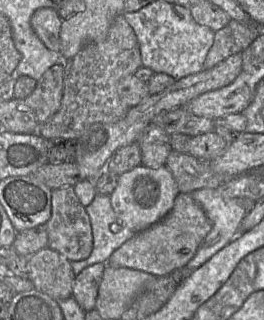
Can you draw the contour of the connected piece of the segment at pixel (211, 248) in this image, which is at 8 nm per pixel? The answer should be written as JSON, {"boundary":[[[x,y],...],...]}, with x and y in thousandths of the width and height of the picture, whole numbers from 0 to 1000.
{"boundary":[[[818,588],[746,591],[716,606],[765,644],[803,703],[773,756],[701,828],[739,844],[883,750],[932,666],[913,619],[852,616]]]}

